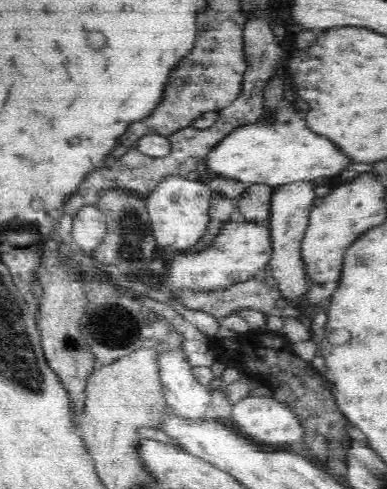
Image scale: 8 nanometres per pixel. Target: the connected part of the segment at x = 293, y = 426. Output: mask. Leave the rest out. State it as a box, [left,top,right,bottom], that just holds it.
[232,396,304,449]

